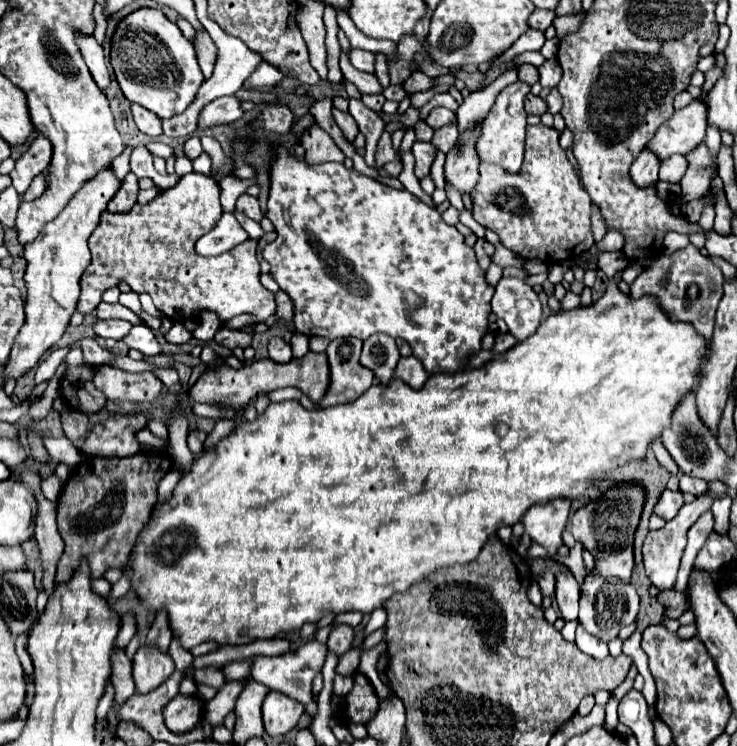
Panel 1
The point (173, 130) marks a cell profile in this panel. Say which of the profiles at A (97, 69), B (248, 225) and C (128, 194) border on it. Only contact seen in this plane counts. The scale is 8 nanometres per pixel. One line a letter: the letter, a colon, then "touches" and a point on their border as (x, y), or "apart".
A: apart
B: apart
C: apart

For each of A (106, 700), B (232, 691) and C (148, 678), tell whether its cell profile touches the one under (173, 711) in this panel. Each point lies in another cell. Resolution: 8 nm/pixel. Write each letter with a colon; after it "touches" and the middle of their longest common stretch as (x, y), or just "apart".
A: apart
B: touches (205, 711)
C: apart

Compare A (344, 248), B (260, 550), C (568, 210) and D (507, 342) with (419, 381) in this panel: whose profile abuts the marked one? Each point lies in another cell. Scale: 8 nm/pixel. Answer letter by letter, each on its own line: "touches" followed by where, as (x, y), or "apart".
A: touches (422, 363)
B: touches (410, 386)
C: apart
D: apart

